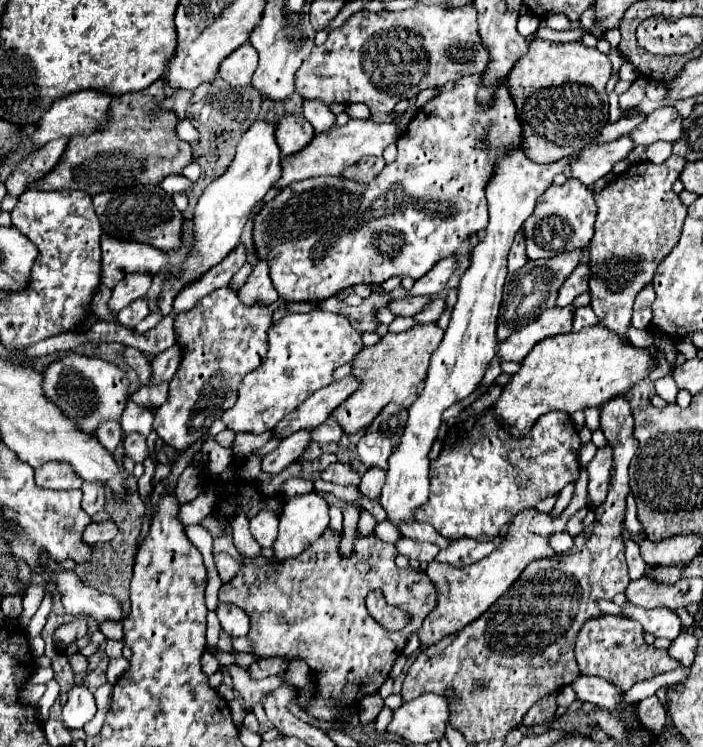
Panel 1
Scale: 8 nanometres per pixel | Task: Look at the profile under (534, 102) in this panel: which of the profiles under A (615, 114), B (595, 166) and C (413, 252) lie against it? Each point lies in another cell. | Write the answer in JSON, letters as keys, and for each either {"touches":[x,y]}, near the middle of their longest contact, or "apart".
{"A":{"touches":[608,109]},"B":{"touches":[583,148]},"C":{"touches":[515,112]}}

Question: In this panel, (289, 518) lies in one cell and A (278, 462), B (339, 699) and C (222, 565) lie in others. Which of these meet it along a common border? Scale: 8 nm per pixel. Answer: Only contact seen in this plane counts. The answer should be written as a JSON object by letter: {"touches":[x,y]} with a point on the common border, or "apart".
{"A":"apart","B":{"touches":[304,548]},"C":"apart"}

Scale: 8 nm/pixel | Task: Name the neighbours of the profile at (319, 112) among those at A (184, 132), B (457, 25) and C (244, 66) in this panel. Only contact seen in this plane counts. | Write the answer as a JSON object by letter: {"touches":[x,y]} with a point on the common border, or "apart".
{"A":"apart","B":{"touches":[317,99]},"C":"apart"}

